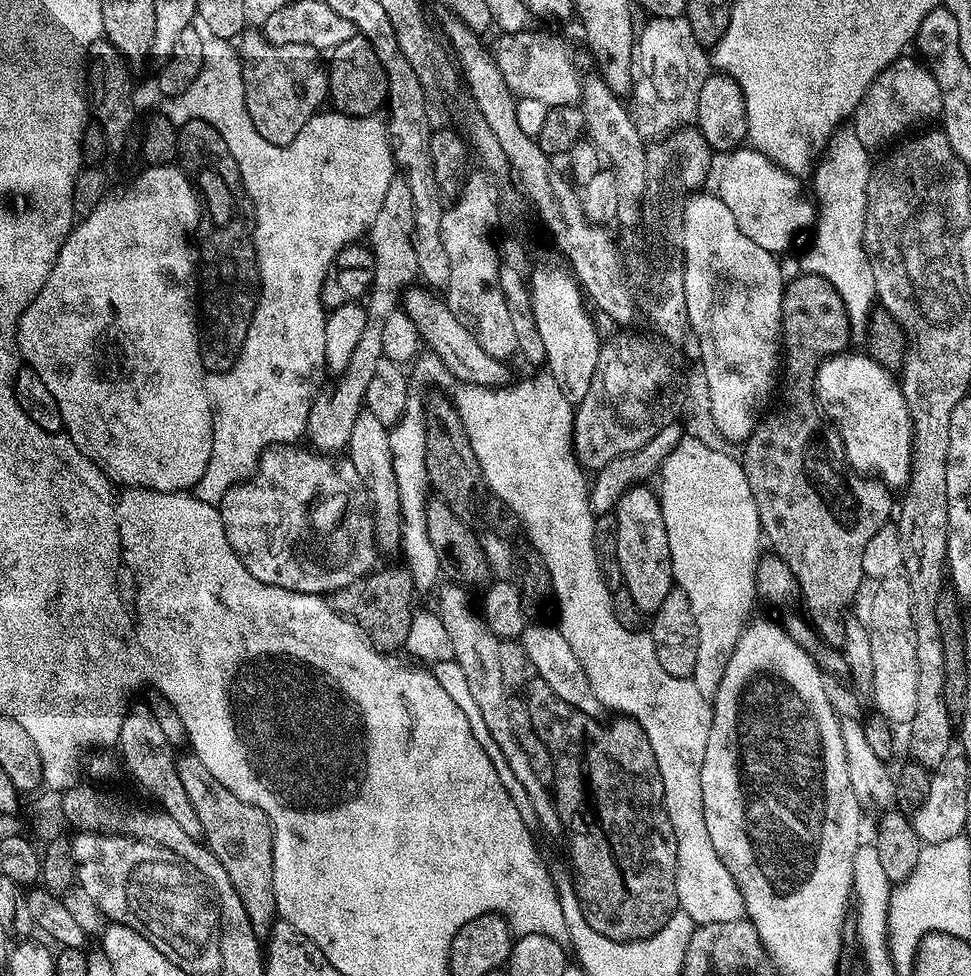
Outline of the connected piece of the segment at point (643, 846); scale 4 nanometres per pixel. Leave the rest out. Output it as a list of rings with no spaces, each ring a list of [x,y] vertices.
[[[532,678],[528,689],[522,692],[522,699],[530,710],[530,722],[534,722],[534,730],[540,735],[544,745],[552,749],[555,759],[562,769],[562,775],[554,784],[556,813],[560,815],[563,835],[568,835],[568,850],[566,846],[566,852],[570,857],[572,878],[576,884],[576,897],[582,906],[582,914],[586,914],[586,922],[590,922],[590,926],[594,926],[594,930],[598,930],[598,934],[611,940],[641,940],[658,934],[658,930],[662,930],[662,926],[666,926],[666,922],[670,922],[670,918],[680,906],[678,890],[676,889],[678,850],[674,838],[674,826],[670,826],[670,818],[666,814],[666,806],[664,805],[662,774],[658,774],[658,758],[654,758],[654,750],[650,747],[650,738],[646,738],[646,730],[642,730],[639,722],[626,715],[612,718],[616,720],[610,721],[609,724],[603,724],[603,719],[570,706],[570,702],[562,702],[562,698],[558,698],[558,694],[554,694],[554,690],[550,690],[550,686],[546,686],[546,682],[539,678]]]

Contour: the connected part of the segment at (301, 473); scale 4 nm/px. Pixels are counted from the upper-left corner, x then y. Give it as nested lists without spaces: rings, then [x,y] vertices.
[[[295,443],[269,445],[260,455],[255,473],[233,485],[230,490],[226,490],[226,494],[218,505],[226,530],[226,538],[234,550],[234,554],[238,554],[242,566],[246,566],[246,570],[250,570],[250,574],[254,574],[254,578],[258,578],[258,582],[266,582],[270,586],[282,586],[286,590],[295,592],[315,592],[317,594],[329,594],[328,592],[336,592],[339,588],[350,587],[349,589],[351,589],[377,567],[378,549],[372,525],[372,510],[368,502],[368,491],[364,488],[362,478],[358,478],[358,470],[354,470],[354,462],[350,462],[347,458],[337,458],[332,454],[317,454],[307,447],[304,447],[305,449],[296,447],[300,446]]]

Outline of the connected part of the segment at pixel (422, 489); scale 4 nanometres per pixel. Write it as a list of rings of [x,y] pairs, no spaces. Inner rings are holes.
[[[409,407],[398,423],[391,425],[390,454],[394,462],[394,474],[398,478],[398,494],[400,498],[400,513],[402,514],[402,532],[400,549],[402,551],[403,567],[412,576],[412,587],[417,593],[428,592],[437,587],[436,579],[441,579],[442,573],[438,554],[434,550],[430,538],[426,534],[426,506],[428,505],[428,475],[426,474],[426,430],[424,429],[424,413],[419,407]]]

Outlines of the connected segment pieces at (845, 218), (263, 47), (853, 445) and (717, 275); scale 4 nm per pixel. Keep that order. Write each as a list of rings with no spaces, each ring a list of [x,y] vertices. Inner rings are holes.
[[[852,126],[837,128],[824,147],[824,154],[810,176],[816,205],[816,218],[810,232],[812,248],[805,250],[799,269],[801,273],[831,281],[842,298],[849,321],[860,326],[867,325],[877,303],[874,270],[864,249],[868,183],[874,167],[874,160],[868,156],[871,156],[870,149],[862,146]]]
[[[260,30],[245,31],[238,51],[244,65],[244,105],[254,130],[274,146],[294,142],[298,130],[321,111],[320,103],[329,99],[328,69],[322,60],[320,64],[321,53],[306,44],[272,44]]]
[[[871,355],[832,356],[821,364],[816,372],[816,399],[827,419],[839,428],[844,439],[844,451],[848,462],[861,474],[871,474],[879,478],[893,490],[903,490],[908,486],[908,476],[912,472],[912,419],[904,401],[901,381],[896,380],[891,371],[872,359]]]
[[[693,195],[684,206],[682,247],[688,322],[701,343],[702,356],[698,364],[704,367],[704,384],[708,387],[708,408],[712,411],[712,420],[726,439],[744,442],[765,415],[772,387],[778,384],[778,373],[782,368],[782,302],[786,275],[773,253],[762,250],[762,246],[750,242],[750,238],[738,230],[734,214],[730,214],[726,202],[722,202],[719,195],[704,195]]]

